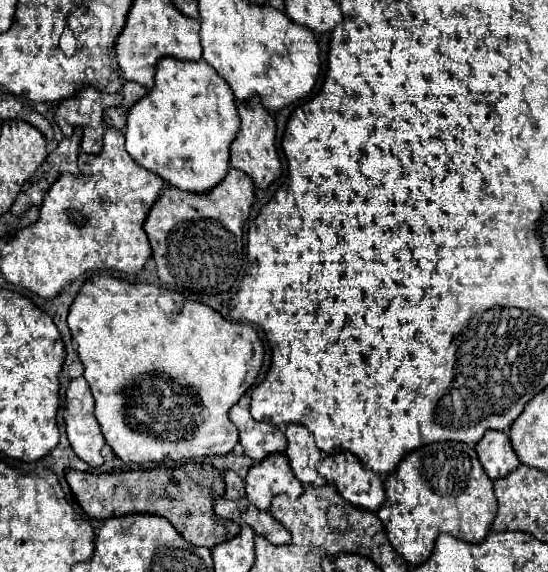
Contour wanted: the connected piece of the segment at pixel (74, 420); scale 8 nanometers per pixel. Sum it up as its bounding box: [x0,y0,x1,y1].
[66,379,106,467]

